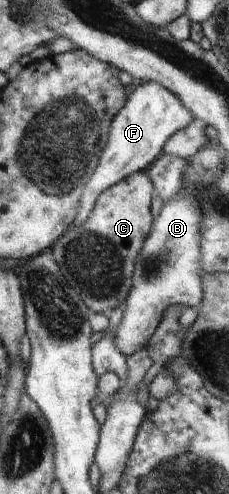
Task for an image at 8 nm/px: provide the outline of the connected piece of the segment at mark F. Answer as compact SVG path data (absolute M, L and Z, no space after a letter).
M148 81L130 90L128 100L110 125L108 140L94 174L86 183L76 220L68 227L72 229L84 224L97 198L107 188L118 184L127 176L147 171L150 165L163 154L164 145L173 134L196 122L194 115L181 103L173 91L157 82Z

